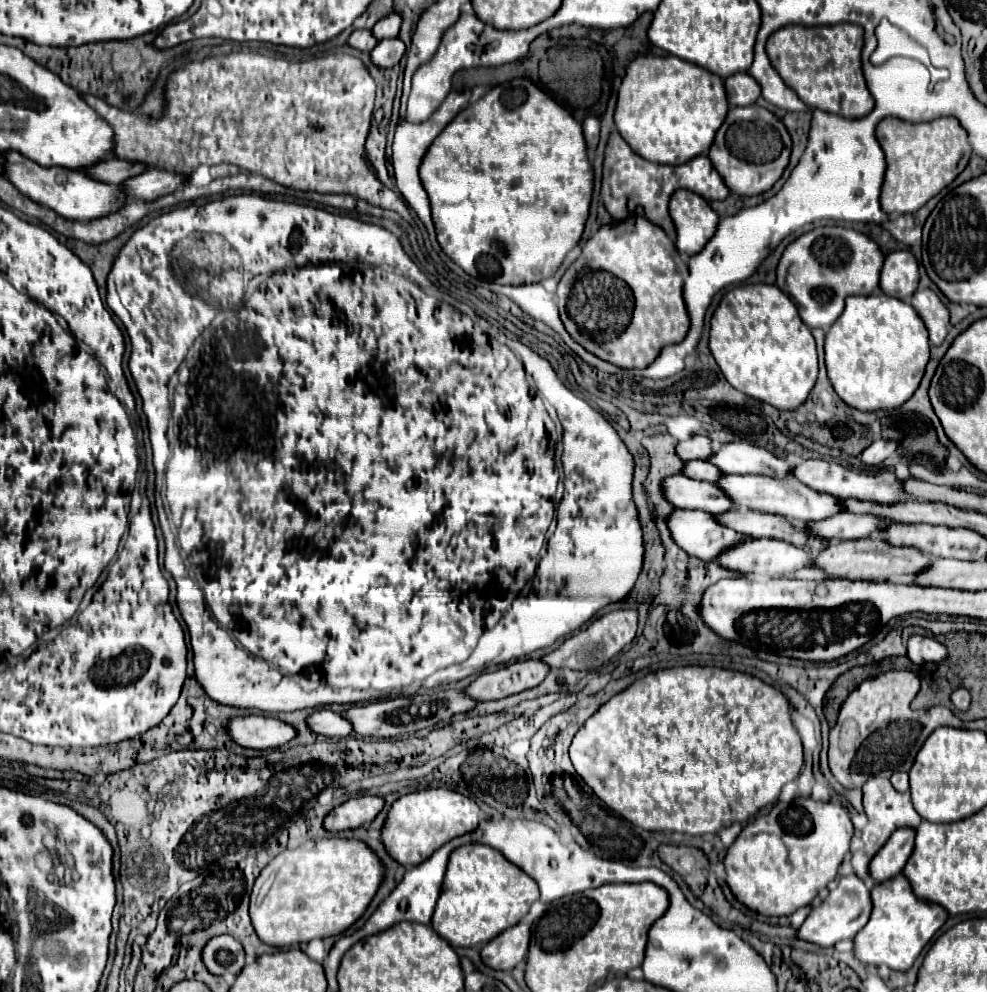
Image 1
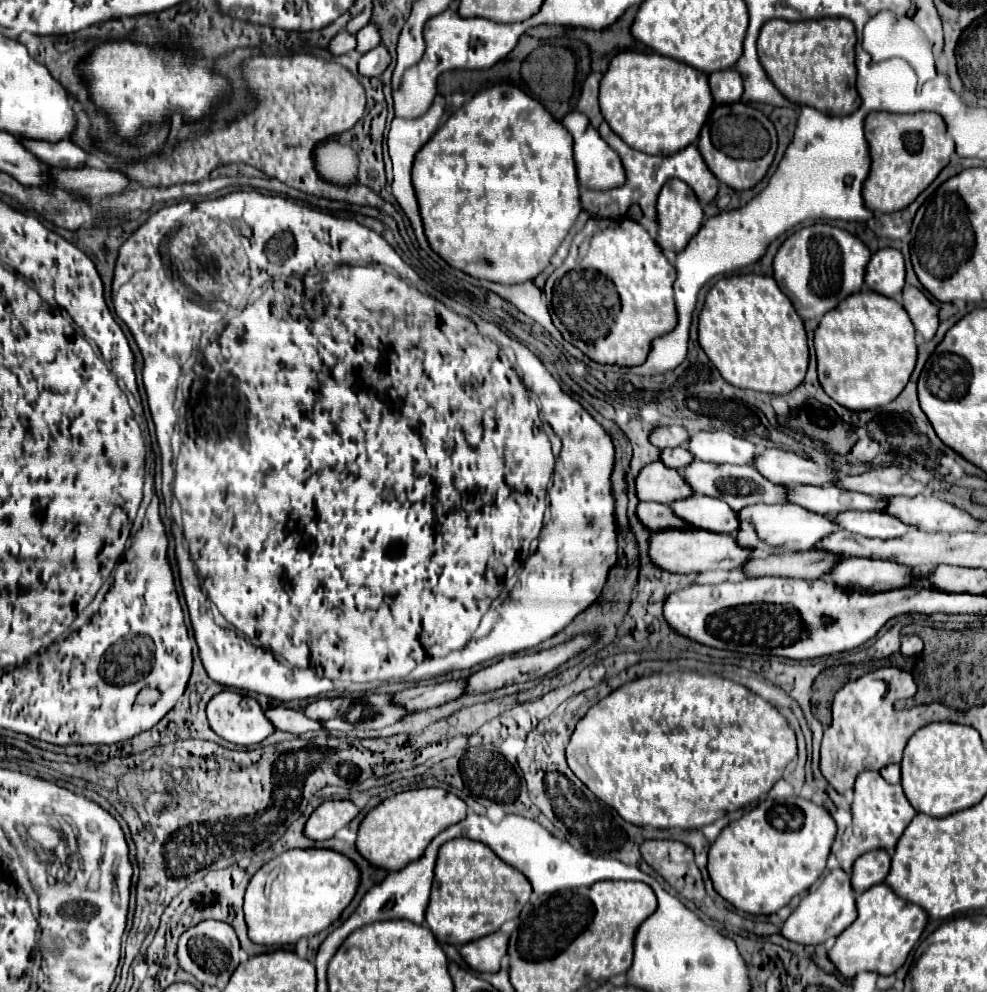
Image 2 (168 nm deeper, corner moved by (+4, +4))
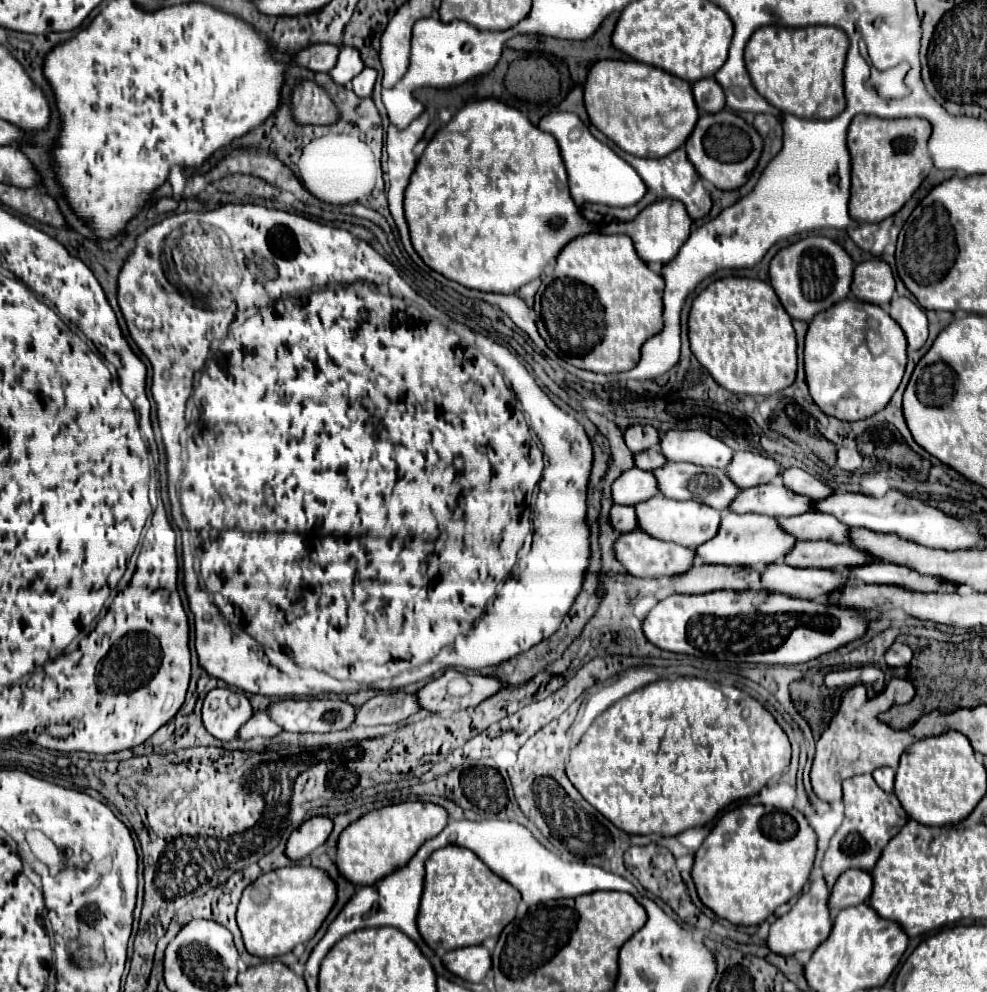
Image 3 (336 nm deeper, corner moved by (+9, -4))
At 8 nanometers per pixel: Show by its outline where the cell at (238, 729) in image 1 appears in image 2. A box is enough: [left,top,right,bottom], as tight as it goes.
[208,690,274,746]

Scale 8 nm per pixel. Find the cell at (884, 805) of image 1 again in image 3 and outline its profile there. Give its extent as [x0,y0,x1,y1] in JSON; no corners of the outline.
[821,774,909,888]

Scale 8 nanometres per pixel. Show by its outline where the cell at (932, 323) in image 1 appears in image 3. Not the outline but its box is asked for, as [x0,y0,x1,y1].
[889,298,927,350]

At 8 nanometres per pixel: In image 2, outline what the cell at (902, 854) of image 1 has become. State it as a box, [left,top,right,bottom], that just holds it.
[850,850,890,894]

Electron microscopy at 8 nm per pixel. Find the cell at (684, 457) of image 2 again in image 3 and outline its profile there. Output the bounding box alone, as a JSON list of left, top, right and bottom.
[635,448,667,470]

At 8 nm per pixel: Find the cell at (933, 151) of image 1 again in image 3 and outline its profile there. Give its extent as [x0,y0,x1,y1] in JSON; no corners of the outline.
[847,114,933,222]

